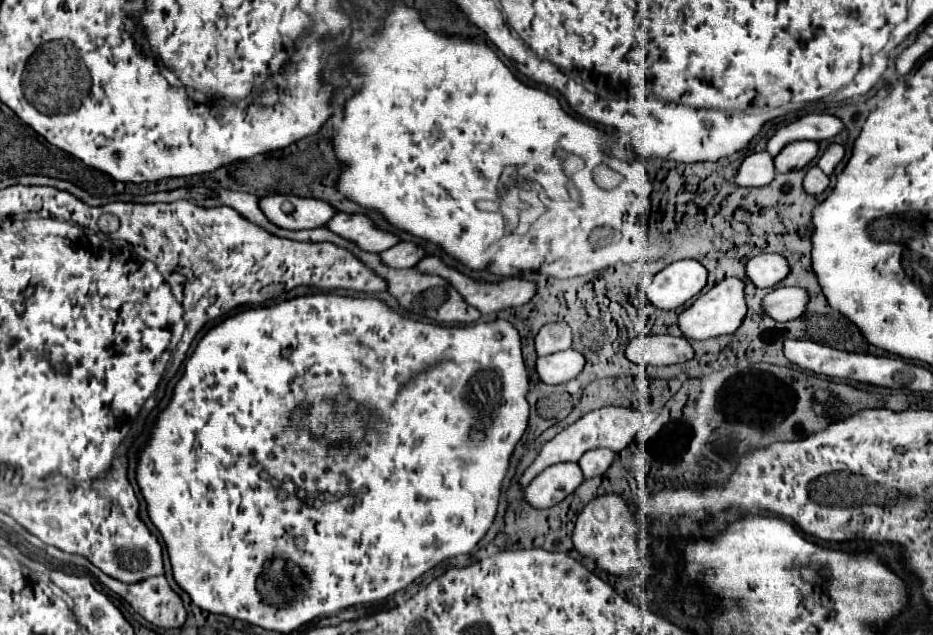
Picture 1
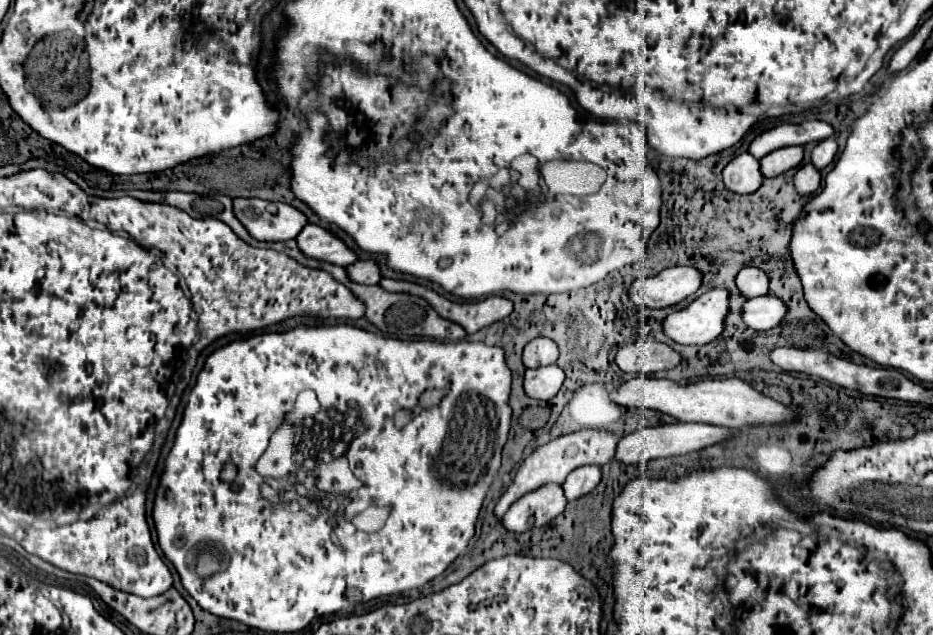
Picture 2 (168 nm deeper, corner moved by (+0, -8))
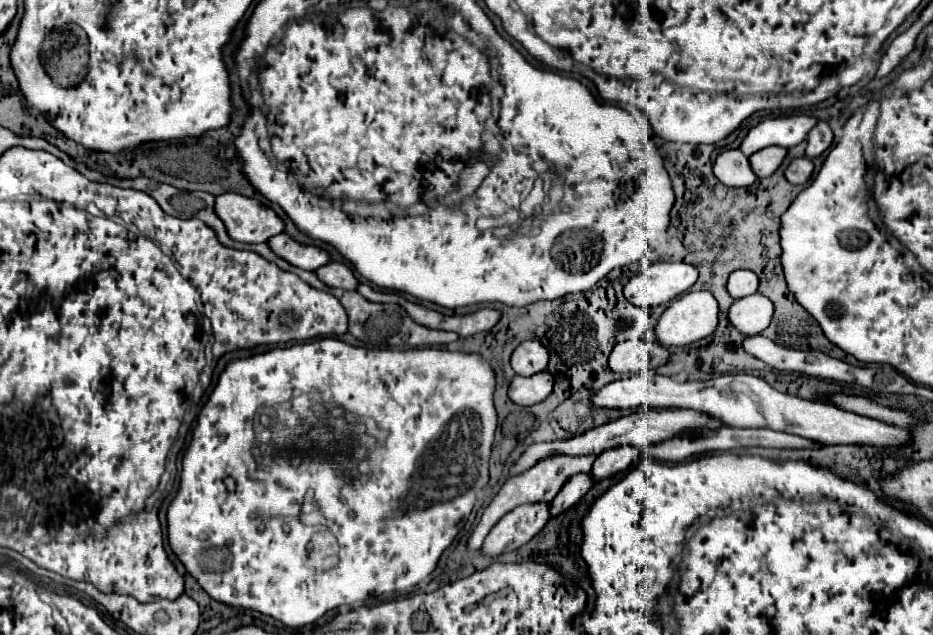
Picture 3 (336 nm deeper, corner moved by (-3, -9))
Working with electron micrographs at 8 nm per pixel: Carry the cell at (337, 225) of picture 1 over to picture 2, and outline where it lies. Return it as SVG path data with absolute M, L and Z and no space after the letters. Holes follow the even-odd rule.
M306 225L304 231L296 237L298 247L314 259L336 263L336 265L350 265L358 261L356 251L352 251L340 237L332 231L322 229L318 225Z

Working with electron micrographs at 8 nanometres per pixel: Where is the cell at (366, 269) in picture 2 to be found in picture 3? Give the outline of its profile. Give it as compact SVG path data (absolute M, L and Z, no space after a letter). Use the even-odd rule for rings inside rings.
M329 262L321 268L317 268L315 274L323 284L327 284L331 288L341 288L341 290L355 290L357 288L357 280L355 280L353 272L339 262Z

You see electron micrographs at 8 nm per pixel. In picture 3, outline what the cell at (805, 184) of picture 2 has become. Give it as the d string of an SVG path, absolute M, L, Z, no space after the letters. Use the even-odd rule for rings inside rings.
M803 156L803 158L791 160L791 164L785 170L785 178L791 184L805 184L809 180L811 172L813 172L813 162L807 156Z

